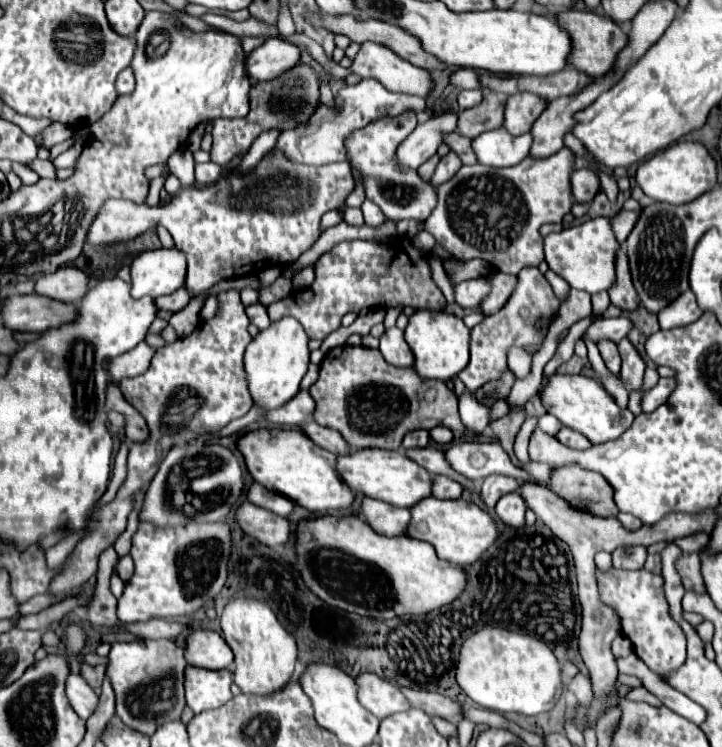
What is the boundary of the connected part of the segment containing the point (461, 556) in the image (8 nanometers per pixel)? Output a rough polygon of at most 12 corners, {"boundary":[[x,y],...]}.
{"boundary":[[464,499],[410,507],[412,539],[466,567],[500,537]]}

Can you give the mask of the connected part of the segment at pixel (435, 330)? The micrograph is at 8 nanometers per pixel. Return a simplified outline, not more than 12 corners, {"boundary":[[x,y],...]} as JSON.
{"boundary":[[418,309],[404,331],[424,379],[468,365],[470,329],[446,311]]}

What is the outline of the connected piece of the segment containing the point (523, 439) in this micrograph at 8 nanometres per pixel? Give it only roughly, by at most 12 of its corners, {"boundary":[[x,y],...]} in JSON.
{"boundary":[[526,419],[515,437],[514,453],[530,460],[528,444],[536,419]]}

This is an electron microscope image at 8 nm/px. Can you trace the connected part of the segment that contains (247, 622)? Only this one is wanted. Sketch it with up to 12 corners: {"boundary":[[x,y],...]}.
{"boundary":[[234,595],[220,625],[234,683],[288,685],[296,641],[264,601]]}

